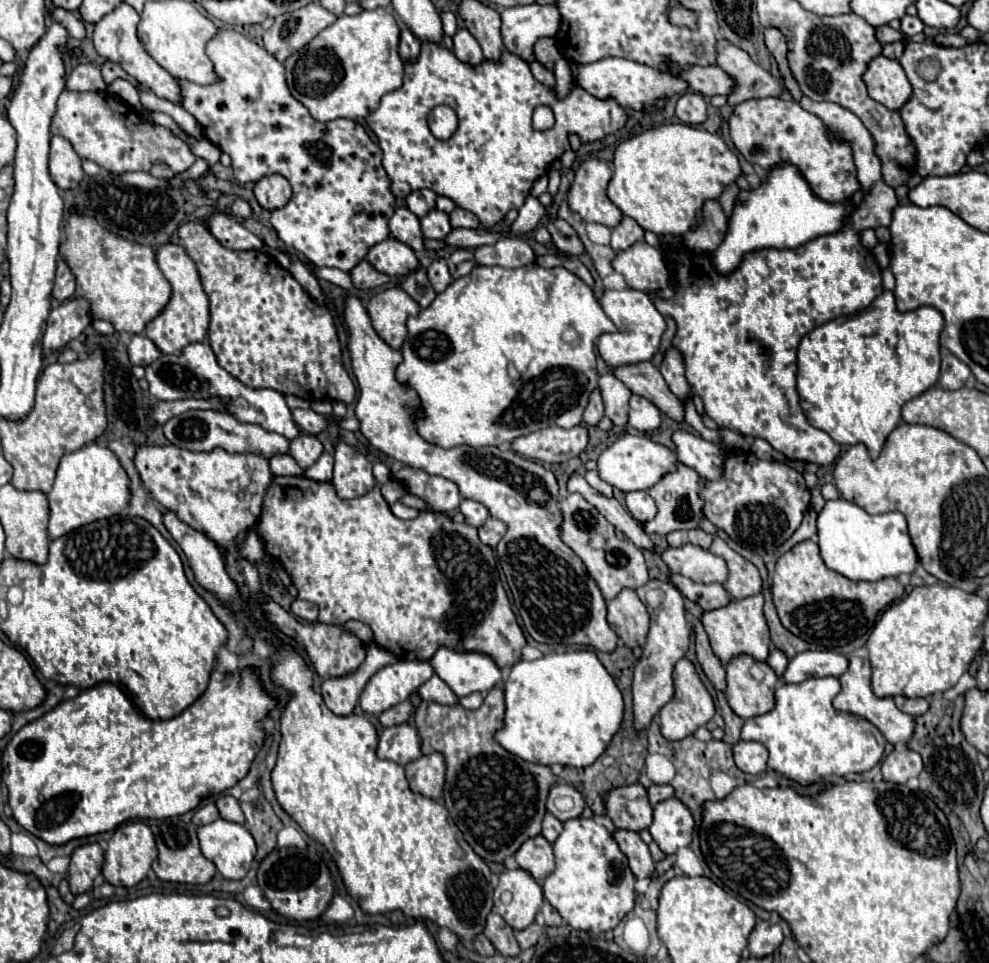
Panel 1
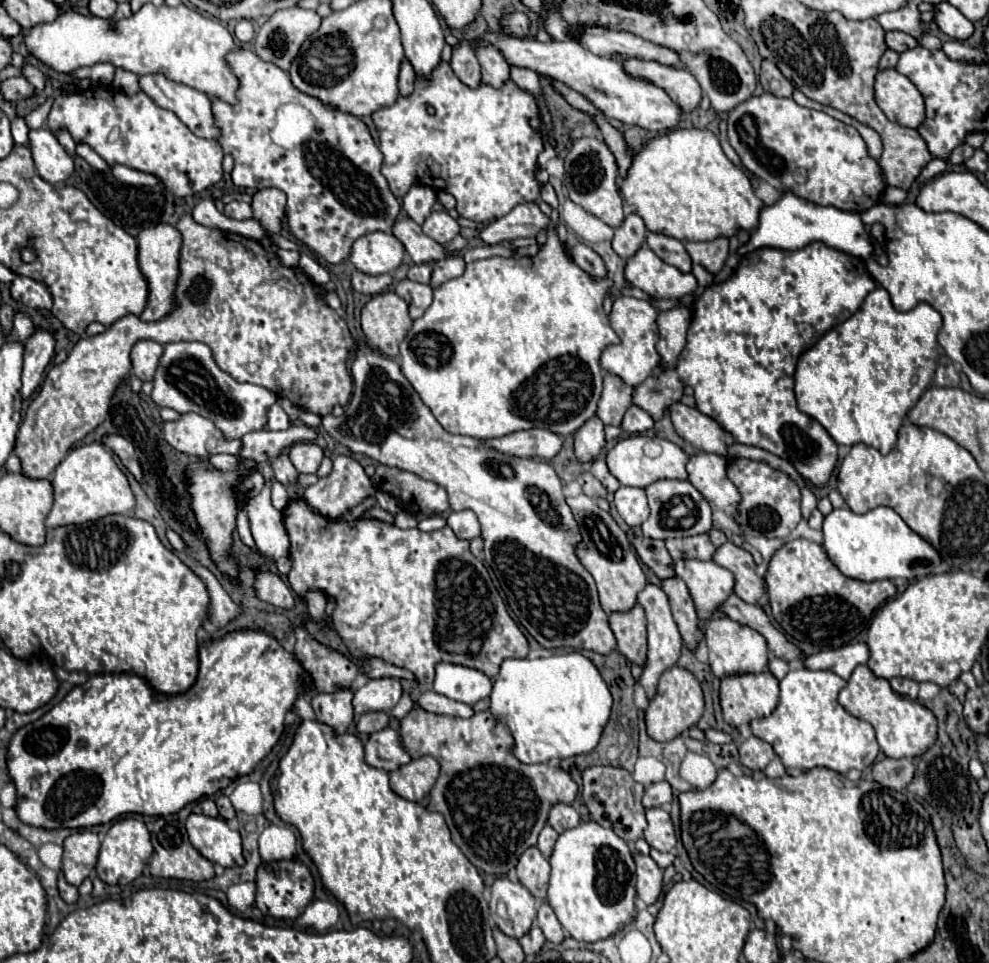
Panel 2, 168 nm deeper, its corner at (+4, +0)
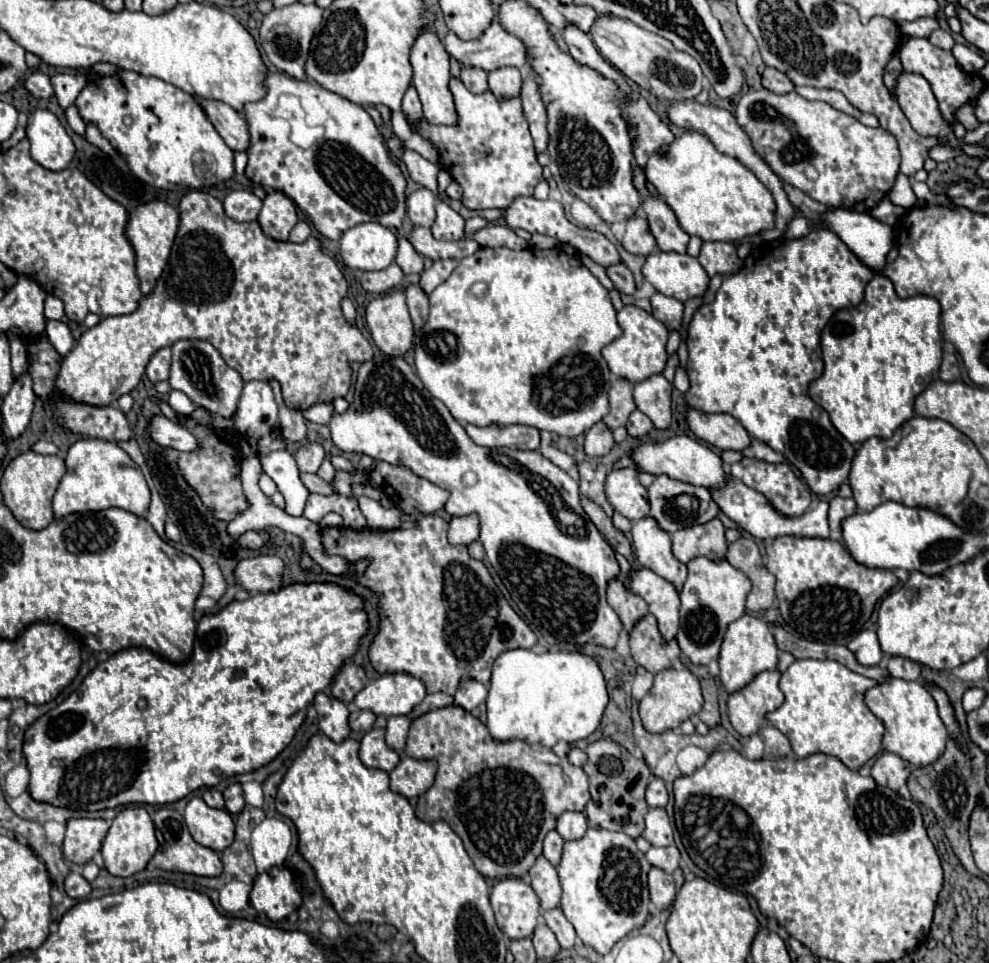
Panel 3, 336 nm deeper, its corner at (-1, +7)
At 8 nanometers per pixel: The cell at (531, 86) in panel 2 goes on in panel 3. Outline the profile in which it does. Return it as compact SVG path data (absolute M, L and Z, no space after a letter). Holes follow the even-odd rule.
M525 78L523 88L521 88L521 100L523 100L523 112L529 122L531 136L535 140L535 150L537 154L547 152L549 144L549 132L547 132L547 108L541 100L539 94L539 84L535 78Z

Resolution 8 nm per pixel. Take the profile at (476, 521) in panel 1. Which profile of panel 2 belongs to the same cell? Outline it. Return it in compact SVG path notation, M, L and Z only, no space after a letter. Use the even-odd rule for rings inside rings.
M452 511L446 519L448 527L454 531L454 535L458 535L458 539L466 539L472 541L474 537L480 535L480 523L478 517L474 515L474 511Z

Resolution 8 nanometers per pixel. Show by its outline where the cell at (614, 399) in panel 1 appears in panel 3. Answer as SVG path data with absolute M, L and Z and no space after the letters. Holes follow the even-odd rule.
M617 378L609 390L609 414L603 416L603 422L615 430L617 426L625 426L629 414L635 410L635 402L631 396L633 384L629 380Z

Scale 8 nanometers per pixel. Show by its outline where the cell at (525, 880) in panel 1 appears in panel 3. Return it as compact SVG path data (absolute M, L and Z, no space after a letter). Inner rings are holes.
M501 878L493 886L491 904L497 914L499 928L511 940L531 936L541 916L541 904L535 890L521 878ZM501 904L507 904L511 908L511 912L505 918L499 914Z

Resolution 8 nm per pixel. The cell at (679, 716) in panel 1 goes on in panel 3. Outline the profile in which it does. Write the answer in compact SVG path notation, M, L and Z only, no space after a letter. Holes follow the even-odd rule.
M669 668L669 670L661 670L659 674L655 674L653 688L639 702L639 714L641 714L643 726L647 732L653 732L653 734L679 728L693 714L699 714L701 708L703 708L703 696L701 696L699 680L687 668L681 668L681 670Z

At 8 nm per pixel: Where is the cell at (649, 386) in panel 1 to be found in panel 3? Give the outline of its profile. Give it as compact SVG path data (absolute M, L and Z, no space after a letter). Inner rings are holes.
M689 408L687 424L699 440L719 450L743 450L751 444L747 430L731 414L709 414Z

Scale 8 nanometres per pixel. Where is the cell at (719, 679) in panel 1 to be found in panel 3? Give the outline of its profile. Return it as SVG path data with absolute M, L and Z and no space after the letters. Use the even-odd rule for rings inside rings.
M651 518L637 520L631 528L631 534L637 562L663 576L677 588L677 592L681 592L687 576L687 566L673 556L671 536L667 532L659 532L659 526Z

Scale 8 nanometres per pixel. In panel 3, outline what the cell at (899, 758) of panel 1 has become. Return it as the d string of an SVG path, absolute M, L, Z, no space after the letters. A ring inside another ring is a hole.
M883 752L875 760L871 770L871 776L877 784L893 790L899 790L901 786L905 786L909 774L911 774L911 764L893 752Z

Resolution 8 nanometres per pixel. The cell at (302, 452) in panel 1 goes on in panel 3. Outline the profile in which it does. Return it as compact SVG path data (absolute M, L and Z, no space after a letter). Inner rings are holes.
M305 442L295 454L295 460L301 472L317 472L323 458L325 458L325 450L317 442Z

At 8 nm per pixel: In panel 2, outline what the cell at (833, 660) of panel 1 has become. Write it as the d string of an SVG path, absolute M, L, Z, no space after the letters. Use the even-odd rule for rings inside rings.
M856 643L834 651L822 651L822 653L810 655L804 661L804 665L808 669L826 669L840 675L842 679L850 679L852 671L858 665L866 665L868 659L870 659L870 649L866 647L866 643Z

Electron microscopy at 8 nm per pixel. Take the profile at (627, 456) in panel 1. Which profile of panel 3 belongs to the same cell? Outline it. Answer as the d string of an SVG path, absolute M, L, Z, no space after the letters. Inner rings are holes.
M673 436L673 438L667 438L665 442L643 442L631 452L631 460L641 472L647 472L653 476L667 474L675 480L683 480L695 486L715 488L727 482L727 474L723 470L723 462L719 454L715 454L713 450L709 450L707 446L703 446L701 442L689 436Z

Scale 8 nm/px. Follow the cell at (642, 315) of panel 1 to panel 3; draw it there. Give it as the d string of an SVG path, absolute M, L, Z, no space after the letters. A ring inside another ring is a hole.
M627 304L617 312L617 322L623 328L623 336L603 348L603 358L609 366L609 370L615 376L623 376L623 378L631 380L633 384L641 382L653 374L661 374L665 368L665 362L667 362L665 344L667 344L669 330L665 328L665 324L655 320L649 312L645 312L643 308L633 306L633 304Z

